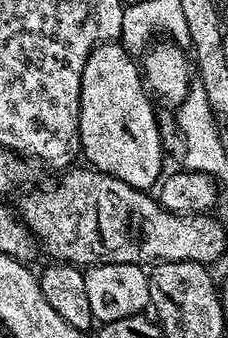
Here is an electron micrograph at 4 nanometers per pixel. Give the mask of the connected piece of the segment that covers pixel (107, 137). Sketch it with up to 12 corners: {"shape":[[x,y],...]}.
{"shape":[[115,40],[82,67],[91,168],[151,190],[166,150],[141,66]]}

